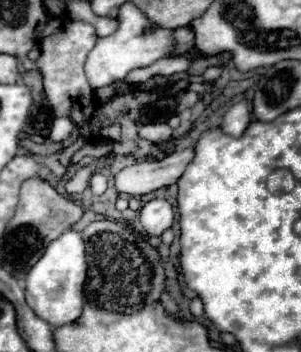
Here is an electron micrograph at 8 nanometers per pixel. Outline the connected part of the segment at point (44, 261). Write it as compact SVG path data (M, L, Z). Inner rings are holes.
M67 230L57 240L53 240L41 260L27 274L27 304L31 310L49 322L51 326L65 326L67 322L75 322L83 310L83 284L87 278L87 262L85 262L85 242L79 232Z

